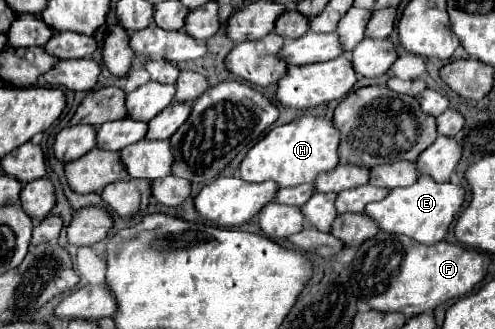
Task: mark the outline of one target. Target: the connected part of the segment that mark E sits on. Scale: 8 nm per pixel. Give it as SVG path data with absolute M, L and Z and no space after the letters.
M425 175L419 177L417 183L409 187L397 187L389 191L389 195L381 201L369 203L365 213L371 215L381 231L387 233L401 233L419 243L435 245L445 239L449 225L453 223L455 215L461 211L465 203L465 189L455 183L437 183Z

